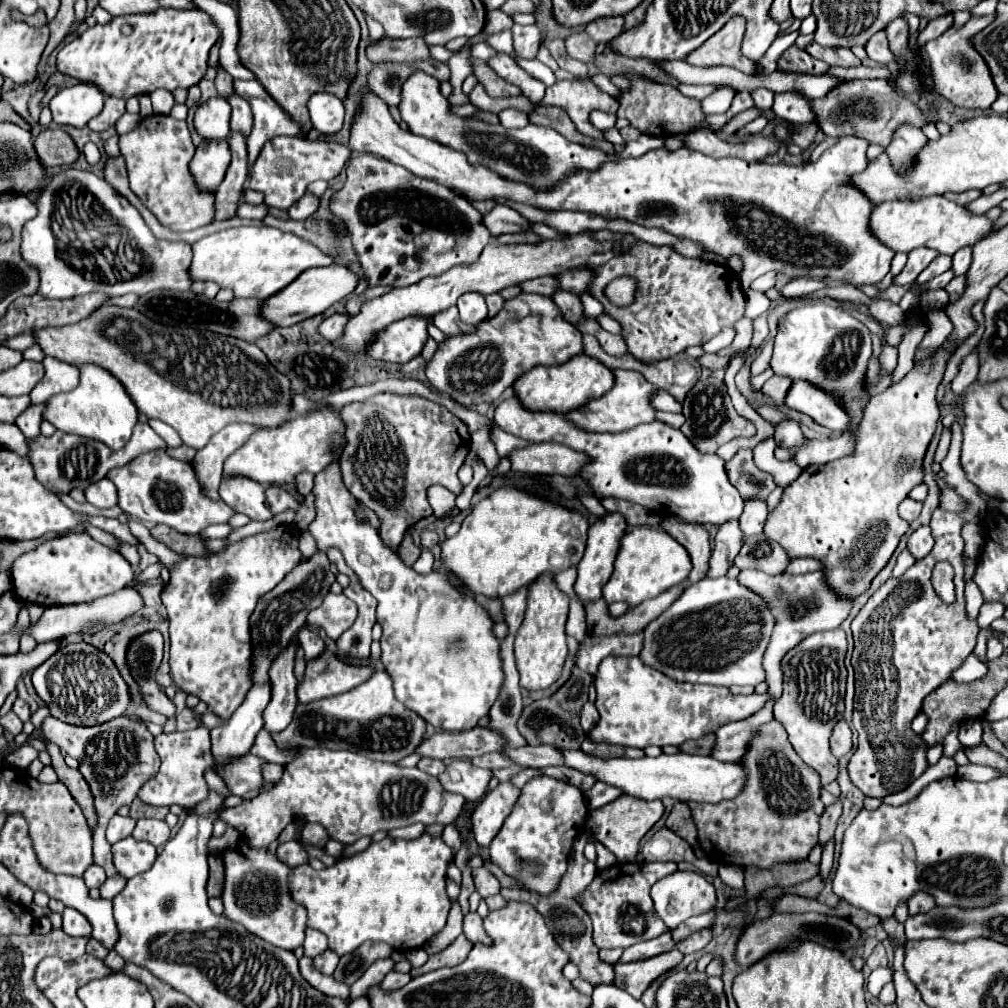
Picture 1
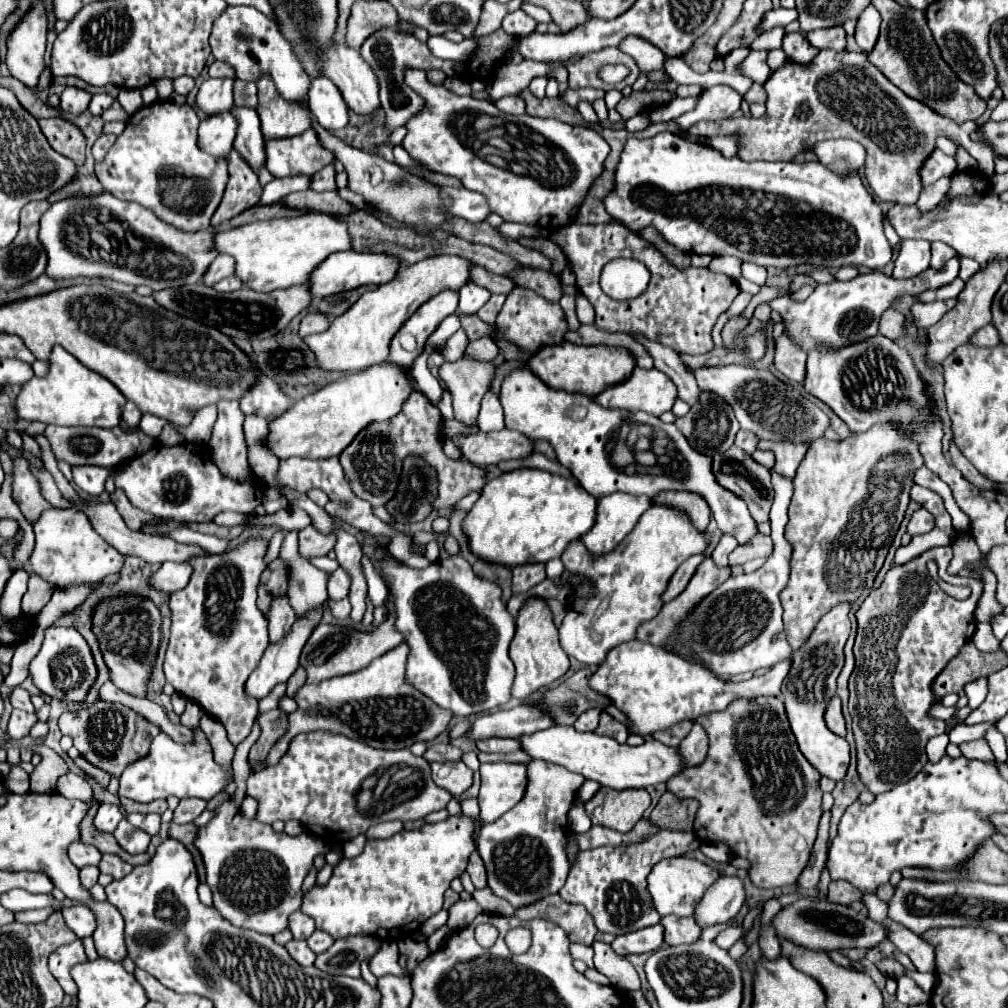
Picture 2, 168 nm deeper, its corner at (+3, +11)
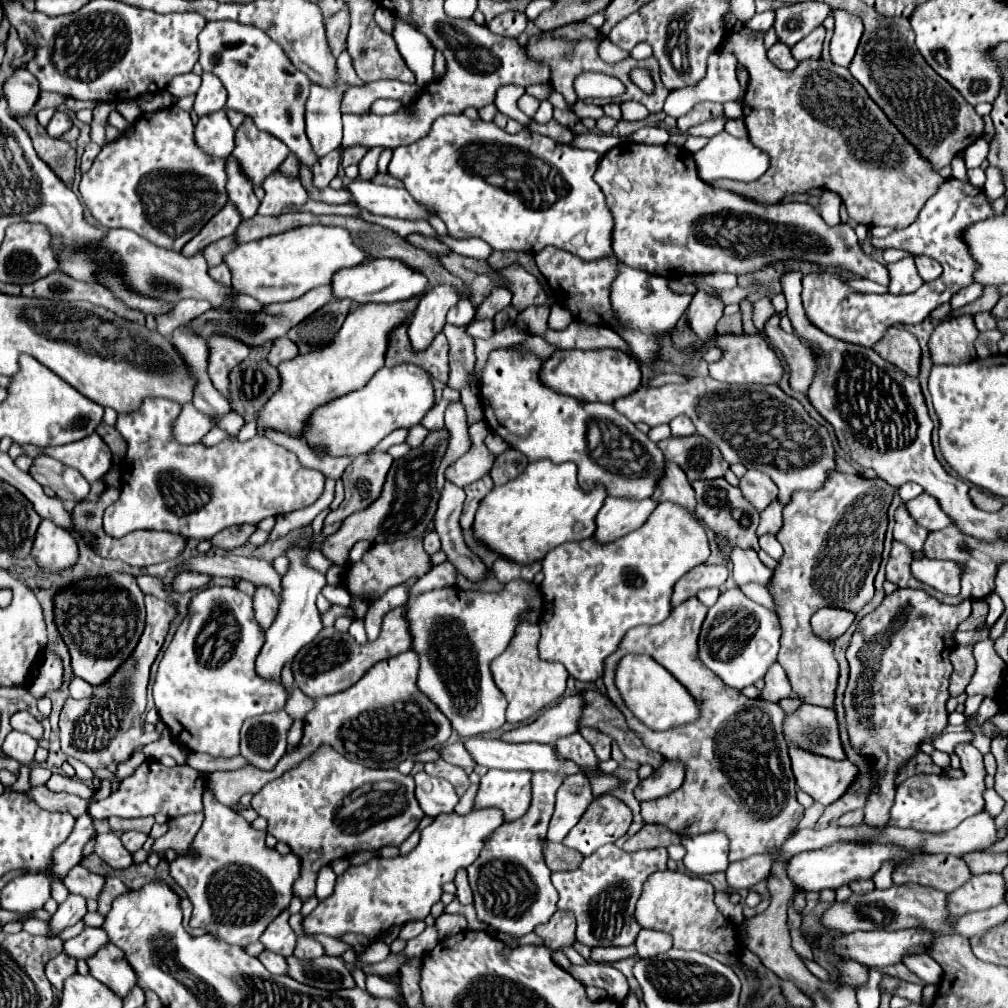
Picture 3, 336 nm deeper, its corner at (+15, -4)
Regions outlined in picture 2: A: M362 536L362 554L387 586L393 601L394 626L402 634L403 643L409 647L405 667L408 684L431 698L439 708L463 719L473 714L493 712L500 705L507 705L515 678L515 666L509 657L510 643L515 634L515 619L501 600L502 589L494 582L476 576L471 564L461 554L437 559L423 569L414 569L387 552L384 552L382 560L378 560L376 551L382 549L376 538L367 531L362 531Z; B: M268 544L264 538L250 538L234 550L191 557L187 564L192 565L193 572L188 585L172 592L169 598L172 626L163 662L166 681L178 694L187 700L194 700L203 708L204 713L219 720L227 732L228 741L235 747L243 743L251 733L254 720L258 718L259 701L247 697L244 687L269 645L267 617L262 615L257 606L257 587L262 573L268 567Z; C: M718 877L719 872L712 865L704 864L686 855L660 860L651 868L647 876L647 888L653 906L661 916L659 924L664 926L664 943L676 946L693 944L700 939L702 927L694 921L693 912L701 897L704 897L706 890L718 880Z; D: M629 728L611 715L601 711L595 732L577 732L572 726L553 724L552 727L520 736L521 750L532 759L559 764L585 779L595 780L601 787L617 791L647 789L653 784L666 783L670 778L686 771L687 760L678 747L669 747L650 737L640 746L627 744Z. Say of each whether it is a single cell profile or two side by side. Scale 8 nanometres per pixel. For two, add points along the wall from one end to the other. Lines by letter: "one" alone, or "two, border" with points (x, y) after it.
A: one
B: one
C: two, border (661, 917), (669, 914), (692, 917)
D: two, border (594, 732), (610, 737), (626, 743)

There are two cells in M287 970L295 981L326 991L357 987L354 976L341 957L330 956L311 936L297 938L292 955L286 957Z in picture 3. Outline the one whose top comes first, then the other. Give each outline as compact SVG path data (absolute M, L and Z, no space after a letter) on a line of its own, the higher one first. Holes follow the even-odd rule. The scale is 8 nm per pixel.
M303 936L297 938L296 948L293 951L293 954L297 959L317 959L326 954L322 944L311 936Z
M294 954L286 957L287 970L295 981L326 991L357 987L354 976L341 957L324 955L317 959L297 959Z

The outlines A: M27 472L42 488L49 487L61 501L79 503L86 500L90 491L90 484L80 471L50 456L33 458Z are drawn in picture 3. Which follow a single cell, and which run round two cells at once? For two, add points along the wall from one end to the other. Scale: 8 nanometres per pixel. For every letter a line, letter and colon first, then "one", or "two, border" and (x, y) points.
A: one

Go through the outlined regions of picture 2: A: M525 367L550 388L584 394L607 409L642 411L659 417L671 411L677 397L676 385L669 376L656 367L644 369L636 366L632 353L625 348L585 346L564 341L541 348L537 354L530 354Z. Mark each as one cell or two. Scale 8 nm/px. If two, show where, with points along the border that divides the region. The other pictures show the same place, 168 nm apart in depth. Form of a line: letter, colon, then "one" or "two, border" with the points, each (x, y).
A: two, border (635, 365), (624, 379), (605, 387), (592, 397)

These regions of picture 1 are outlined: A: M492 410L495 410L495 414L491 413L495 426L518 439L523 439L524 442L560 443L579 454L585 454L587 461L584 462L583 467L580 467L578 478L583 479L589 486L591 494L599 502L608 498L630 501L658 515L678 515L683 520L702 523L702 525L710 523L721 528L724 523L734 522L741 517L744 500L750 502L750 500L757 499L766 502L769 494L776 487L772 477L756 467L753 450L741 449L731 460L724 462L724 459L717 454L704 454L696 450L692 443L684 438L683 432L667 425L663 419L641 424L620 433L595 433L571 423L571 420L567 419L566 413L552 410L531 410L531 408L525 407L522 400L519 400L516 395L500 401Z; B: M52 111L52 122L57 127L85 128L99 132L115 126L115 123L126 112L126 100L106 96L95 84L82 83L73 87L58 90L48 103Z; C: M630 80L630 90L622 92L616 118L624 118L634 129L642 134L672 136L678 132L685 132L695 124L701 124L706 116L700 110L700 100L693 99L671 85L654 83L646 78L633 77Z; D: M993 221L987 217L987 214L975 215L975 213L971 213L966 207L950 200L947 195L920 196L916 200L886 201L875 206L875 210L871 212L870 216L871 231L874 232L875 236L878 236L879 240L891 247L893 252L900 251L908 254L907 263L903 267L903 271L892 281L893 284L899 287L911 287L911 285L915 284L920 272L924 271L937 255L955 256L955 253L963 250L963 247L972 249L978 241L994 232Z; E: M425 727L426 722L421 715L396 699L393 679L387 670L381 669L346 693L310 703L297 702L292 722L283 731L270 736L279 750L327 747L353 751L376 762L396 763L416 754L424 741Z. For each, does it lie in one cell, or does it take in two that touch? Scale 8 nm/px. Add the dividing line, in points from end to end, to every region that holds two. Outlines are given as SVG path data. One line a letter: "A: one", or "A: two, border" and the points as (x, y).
A: two, border (724, 462), (723, 468), (728, 482), (744, 499)
B: two, border (106, 96), (102, 108), (87, 124), (88, 126)
C: one
D: two, border (939, 253), (936, 250), (920, 246), (914, 248), (908, 254)
E: one

